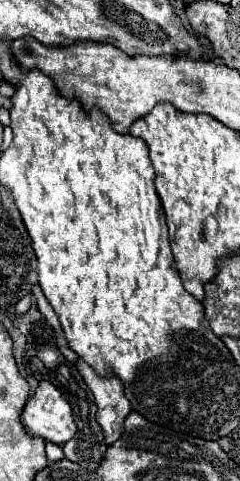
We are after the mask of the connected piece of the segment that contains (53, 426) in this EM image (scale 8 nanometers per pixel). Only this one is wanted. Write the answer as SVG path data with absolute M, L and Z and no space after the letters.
M41 382L37 386L35 394L25 404L21 422L29 434L59 446L71 440L77 432L69 402L51 382Z

